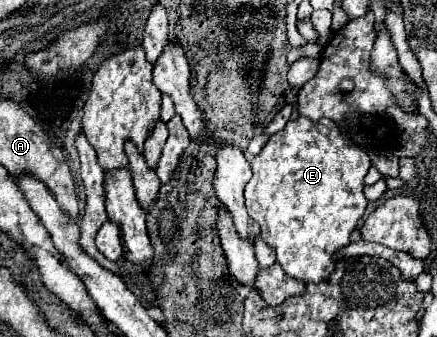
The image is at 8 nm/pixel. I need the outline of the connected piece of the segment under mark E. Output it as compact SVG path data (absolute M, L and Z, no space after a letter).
M298 116L296 120L288 120L288 124L286 124L286 128L284 128L282 132L276 132L276 134L272 134L272 136L268 138L266 146L264 146L262 152L250 162L250 166L252 166L252 172L254 172L254 174L252 174L250 182L246 184L246 190L244 190L246 208L248 208L250 218L254 218L254 220L260 224L264 240L274 248L278 264L286 270L286 274L290 274L292 278L302 280L302 282L318 282L318 280L326 278L326 276L334 270L334 252L336 252L338 248L350 244L350 234L352 234L352 230L356 228L356 224L358 224L358 220L362 218L362 214L364 214L364 210L366 210L366 204L368 204L368 200L364 198L364 192L362 192L362 190L364 190L364 176L366 176L366 172L368 172L368 168L370 168L370 156L366 154L366 150L358 148L358 146L352 142L352 138L350 138L346 132L342 132L342 128L340 128L338 124L334 124L332 120L326 118L326 120L312 122L312 120L306 120L306 118Z

